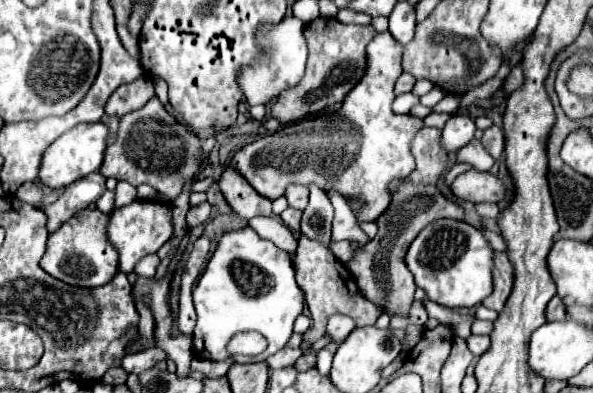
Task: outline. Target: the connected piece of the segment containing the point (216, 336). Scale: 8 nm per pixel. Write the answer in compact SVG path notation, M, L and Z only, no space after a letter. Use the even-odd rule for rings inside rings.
M250 226L226 232L216 252L212 254L206 272L198 280L194 292L194 308L198 322L194 328L194 352L204 360L226 360L232 354L226 350L230 338L238 332L256 330L268 340L262 358L236 358L240 364L266 360L276 354L292 336L294 320L304 310L304 292L296 284L292 258L274 242L262 240Z

